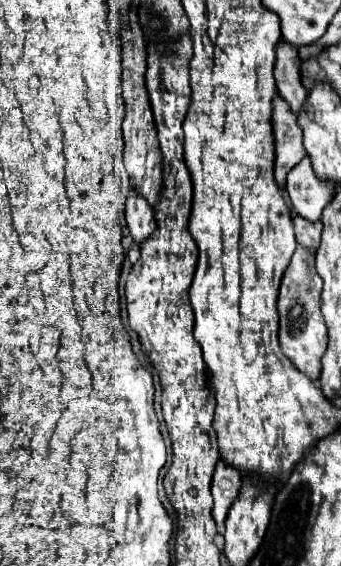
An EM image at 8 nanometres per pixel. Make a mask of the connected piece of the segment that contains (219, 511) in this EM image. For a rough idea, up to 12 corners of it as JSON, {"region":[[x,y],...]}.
{"region":[[219,460],[211,482],[213,518],[225,522],[241,472]]}

